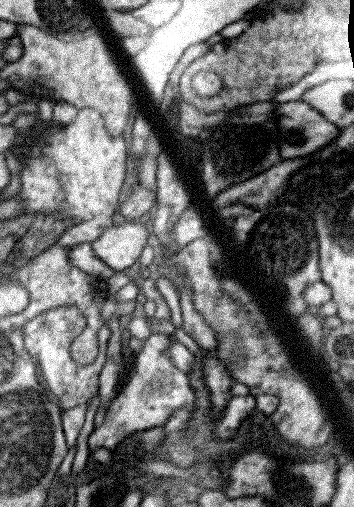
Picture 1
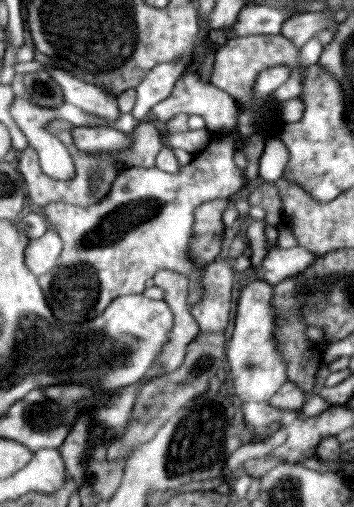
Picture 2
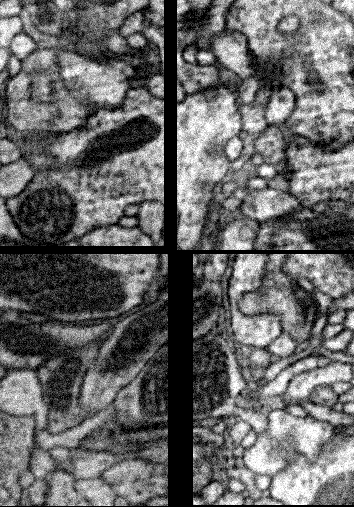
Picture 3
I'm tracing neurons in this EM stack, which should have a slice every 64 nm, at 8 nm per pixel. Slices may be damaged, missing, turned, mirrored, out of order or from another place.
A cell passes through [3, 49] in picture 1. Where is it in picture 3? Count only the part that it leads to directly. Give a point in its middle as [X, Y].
[322, 396]

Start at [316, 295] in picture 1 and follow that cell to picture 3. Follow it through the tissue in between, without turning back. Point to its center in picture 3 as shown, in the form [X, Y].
[12, 180]

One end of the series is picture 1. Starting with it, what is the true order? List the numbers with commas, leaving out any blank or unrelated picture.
1, 2, 3

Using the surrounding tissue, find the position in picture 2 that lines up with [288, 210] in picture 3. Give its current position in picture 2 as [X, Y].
[296, 261]

